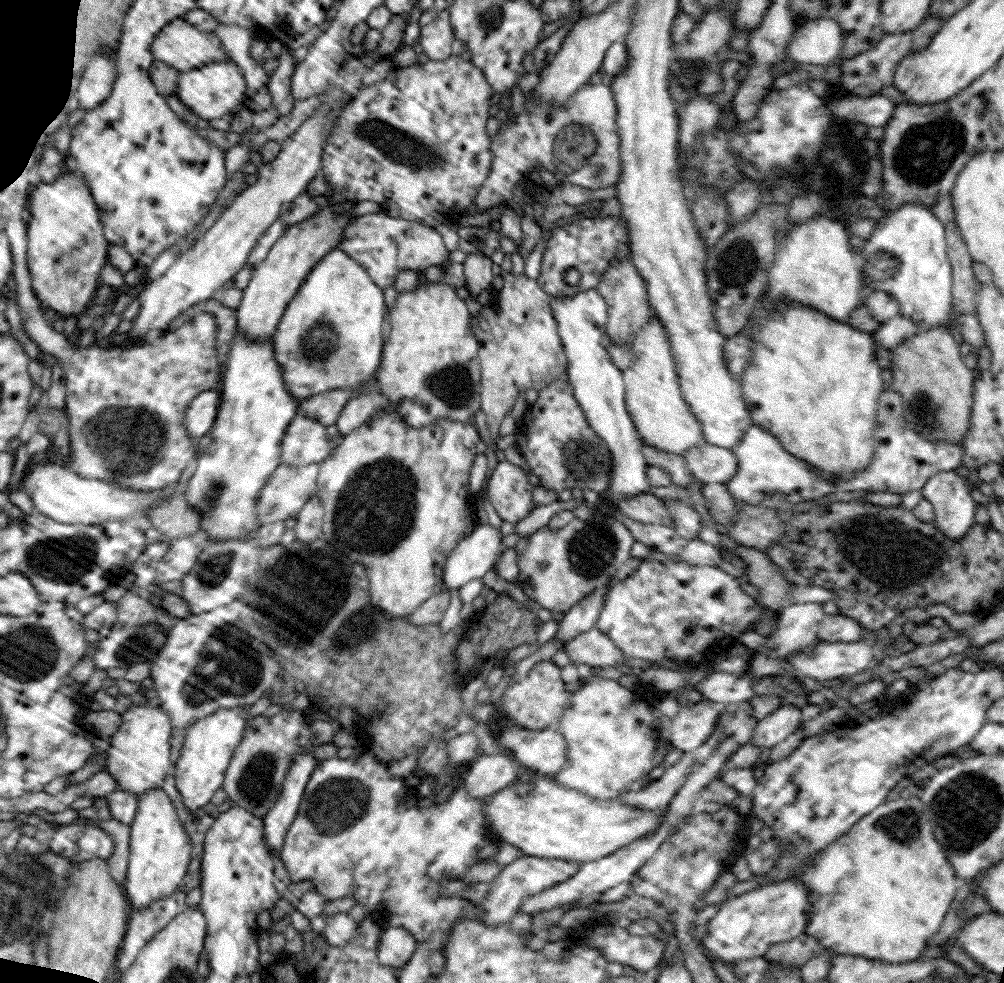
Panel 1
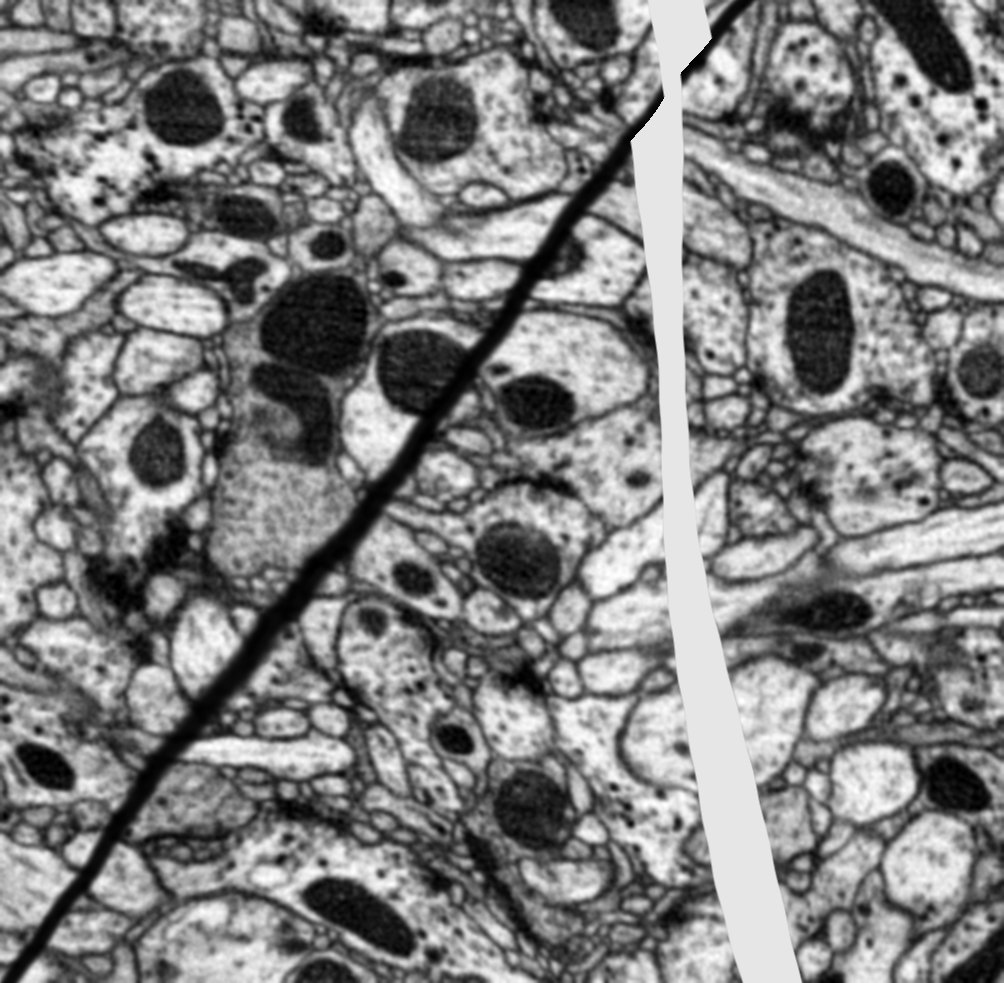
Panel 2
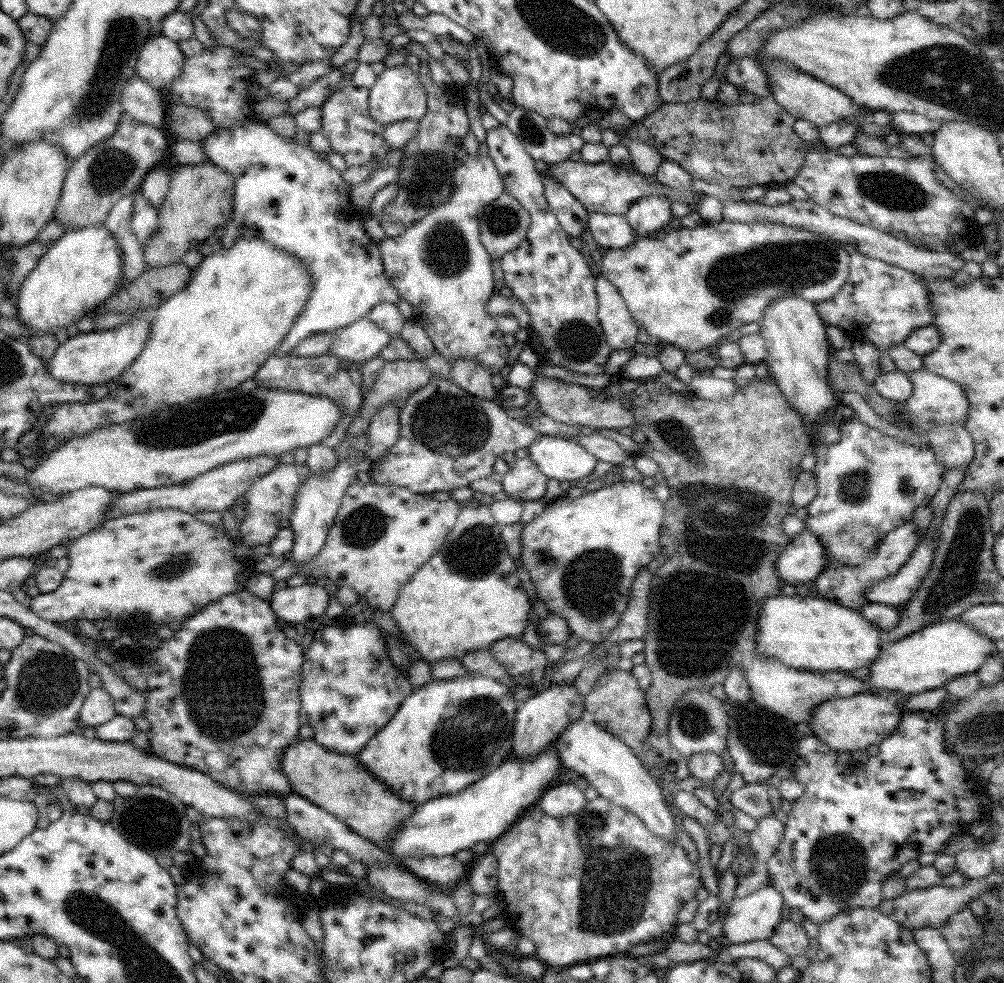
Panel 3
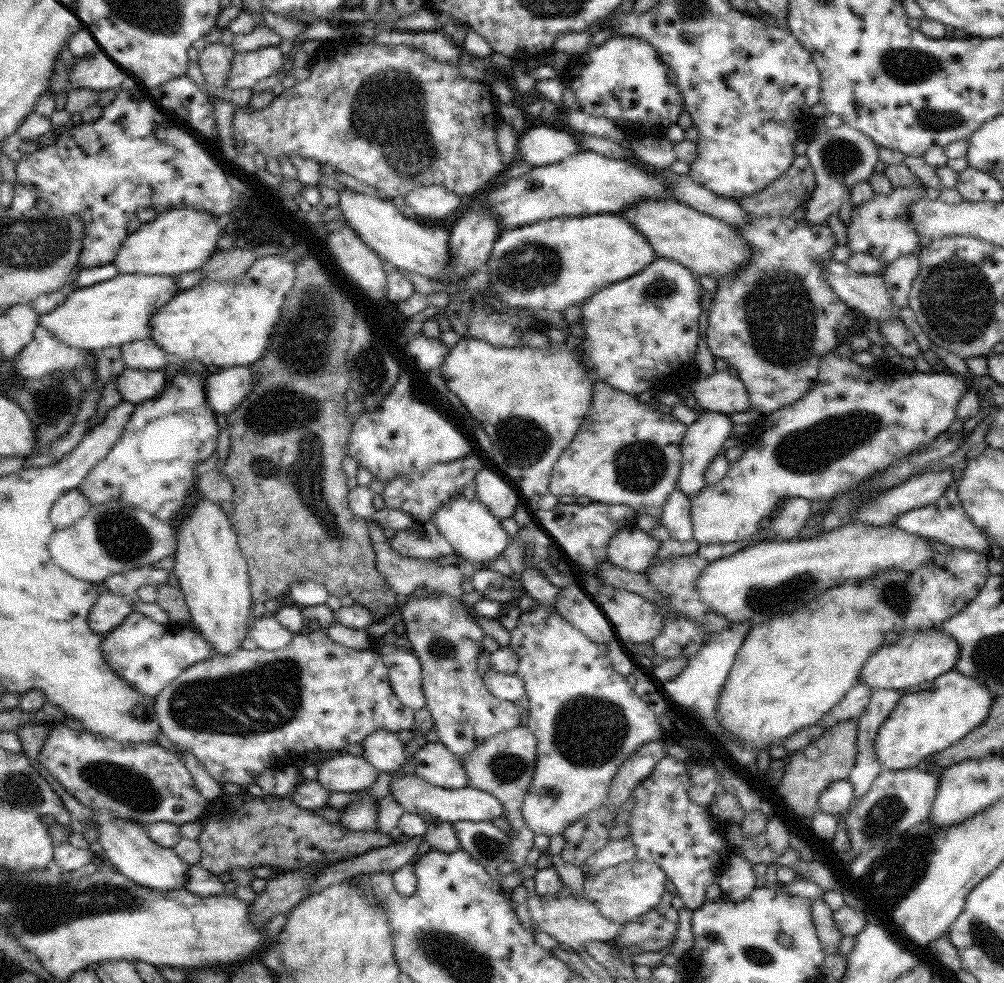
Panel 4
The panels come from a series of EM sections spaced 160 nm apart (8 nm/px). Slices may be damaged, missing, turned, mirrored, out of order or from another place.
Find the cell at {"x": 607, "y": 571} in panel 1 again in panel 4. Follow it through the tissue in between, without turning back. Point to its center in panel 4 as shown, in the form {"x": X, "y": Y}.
{"x": 405, "y": 574}

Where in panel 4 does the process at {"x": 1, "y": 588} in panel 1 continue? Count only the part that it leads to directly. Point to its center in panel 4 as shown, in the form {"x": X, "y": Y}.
{"x": 248, "y": 69}

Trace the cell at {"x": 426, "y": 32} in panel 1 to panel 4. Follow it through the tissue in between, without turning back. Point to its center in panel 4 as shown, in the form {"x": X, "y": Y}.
{"x": 899, "y": 276}

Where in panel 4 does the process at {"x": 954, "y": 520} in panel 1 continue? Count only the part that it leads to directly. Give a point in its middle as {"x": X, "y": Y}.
{"x": 629, "y": 891}

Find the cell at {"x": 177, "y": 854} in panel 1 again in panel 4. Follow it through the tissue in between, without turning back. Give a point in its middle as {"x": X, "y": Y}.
{"x": 117, "y": 311}

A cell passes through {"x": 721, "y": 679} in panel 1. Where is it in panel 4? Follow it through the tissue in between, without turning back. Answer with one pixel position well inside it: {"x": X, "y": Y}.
{"x": 385, "y": 749}

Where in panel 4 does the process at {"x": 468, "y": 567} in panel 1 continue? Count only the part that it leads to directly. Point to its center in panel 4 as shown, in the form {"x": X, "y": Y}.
{"x": 478, "y": 534}

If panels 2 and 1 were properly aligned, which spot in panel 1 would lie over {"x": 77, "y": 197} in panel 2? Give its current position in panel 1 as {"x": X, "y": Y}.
{"x": 83, "y": 764}

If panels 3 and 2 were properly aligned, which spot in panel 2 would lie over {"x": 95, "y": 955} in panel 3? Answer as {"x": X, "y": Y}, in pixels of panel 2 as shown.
{"x": 966, "y": 37}

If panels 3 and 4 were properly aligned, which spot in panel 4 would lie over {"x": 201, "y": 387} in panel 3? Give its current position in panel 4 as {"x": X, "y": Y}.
{"x": 791, "y": 633}

